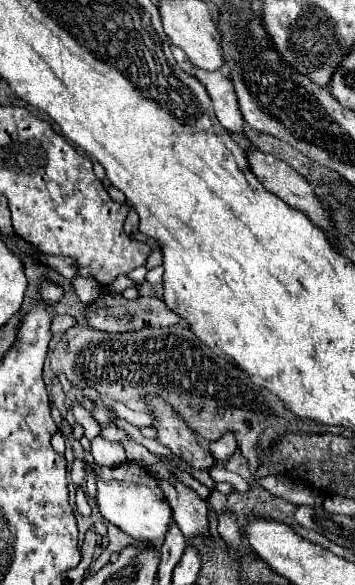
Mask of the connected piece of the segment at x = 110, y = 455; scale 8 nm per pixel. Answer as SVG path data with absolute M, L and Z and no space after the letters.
M102 436L92 440L92 456L98 466L118 466L126 462L126 450L120 442L108 442Z

